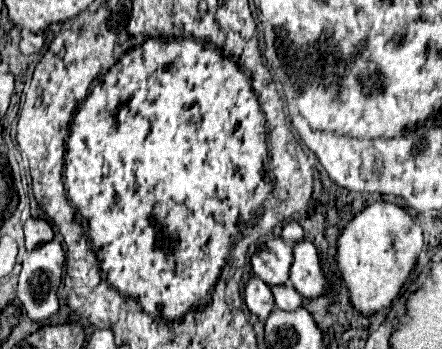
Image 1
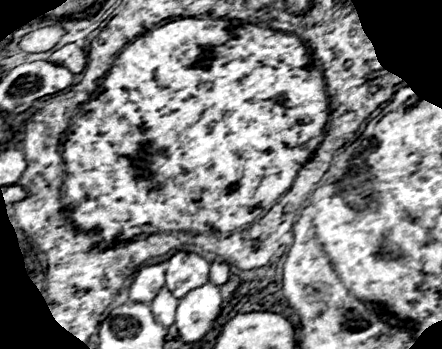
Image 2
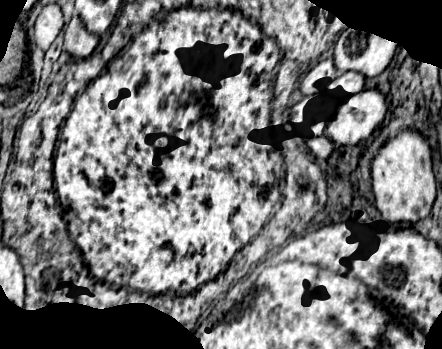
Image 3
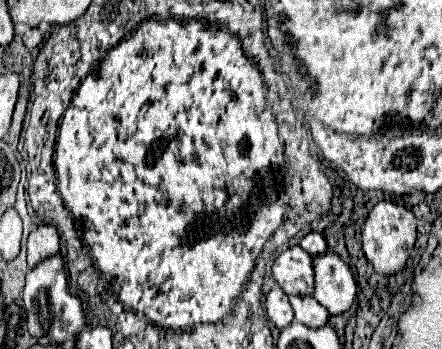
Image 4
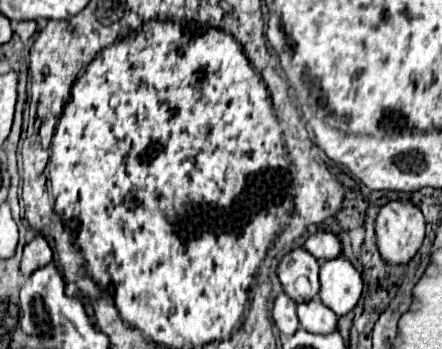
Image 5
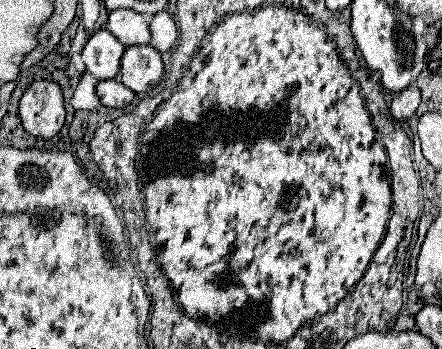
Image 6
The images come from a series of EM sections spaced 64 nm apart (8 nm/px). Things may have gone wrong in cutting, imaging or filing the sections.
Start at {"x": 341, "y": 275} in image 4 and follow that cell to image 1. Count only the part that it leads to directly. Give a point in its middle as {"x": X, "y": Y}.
{"x": 306, "y": 275}

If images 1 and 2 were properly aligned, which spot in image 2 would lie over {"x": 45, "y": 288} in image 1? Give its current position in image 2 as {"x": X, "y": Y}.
{"x": 30, "y": 87}

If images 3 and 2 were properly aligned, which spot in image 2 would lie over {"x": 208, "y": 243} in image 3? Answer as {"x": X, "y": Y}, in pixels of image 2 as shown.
{"x": 286, "y": 140}

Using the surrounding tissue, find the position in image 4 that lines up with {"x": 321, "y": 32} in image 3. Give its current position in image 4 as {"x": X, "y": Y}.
{"x": 252, "y": 346}

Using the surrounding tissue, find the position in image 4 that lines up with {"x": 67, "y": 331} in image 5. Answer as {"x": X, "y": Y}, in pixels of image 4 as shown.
{"x": 72, "y": 328}

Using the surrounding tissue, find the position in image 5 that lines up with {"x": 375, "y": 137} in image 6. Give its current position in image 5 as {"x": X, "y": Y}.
{"x": 63, "y": 222}

